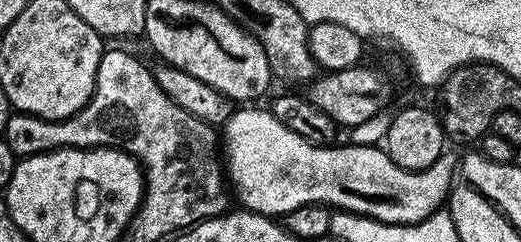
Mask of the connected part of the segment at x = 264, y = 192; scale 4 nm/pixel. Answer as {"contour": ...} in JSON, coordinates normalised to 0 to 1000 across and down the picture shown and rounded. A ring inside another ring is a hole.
{"contour":[[[484,438],[457,450],[445,483],[438,492],[428,525],[428,595],[436,603],[432,624],[432,678],[436,690],[436,727],[441,756],[451,769],[457,818],[464,831],[464,855],[476,864],[489,884],[505,884],[511,897],[532,901],[543,893],[566,860],[587,851],[589,843],[608,843],[612,851],[630,851],[645,860],[649,872],[670,872],[678,884],[693,884],[697,897],[720,901],[726,913],[741,917],[754,930],[789,930],[793,917],[804,917],[827,893],[839,868],[848,864],[856,847],[864,785],[873,764],[873,707],[881,682],[879,657],[868,653],[862,628],[848,636],[843,661],[835,661],[835,678],[827,678],[827,694],[818,702],[783,702],[781,694],[766,694],[766,678],[758,678],[758,661],[750,661],[750,645],[729,599],[724,603],[653,603],[641,595],[635,603],[607,603],[601,587],[582,579],[566,545],[559,545],[547,517],[537,512],[536,496],[526,483],[522,459],[514,450],[493,455]]]}

